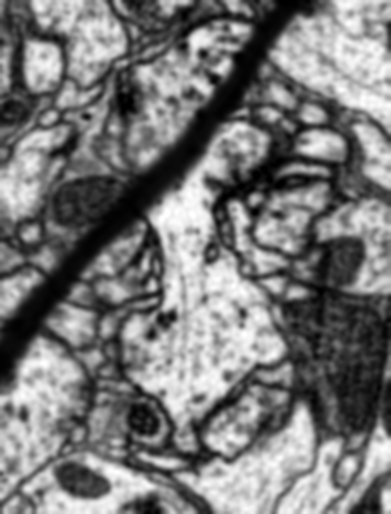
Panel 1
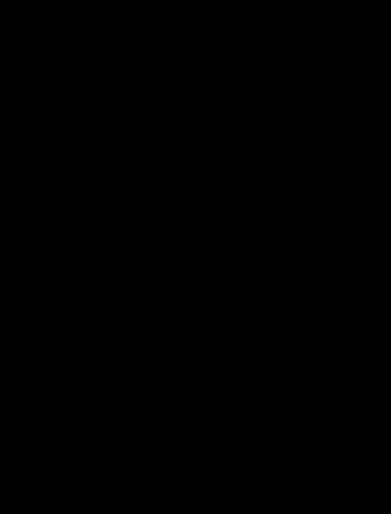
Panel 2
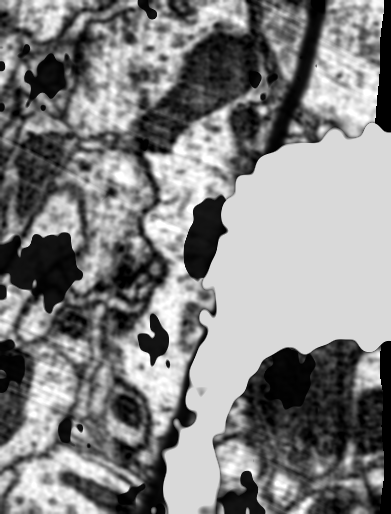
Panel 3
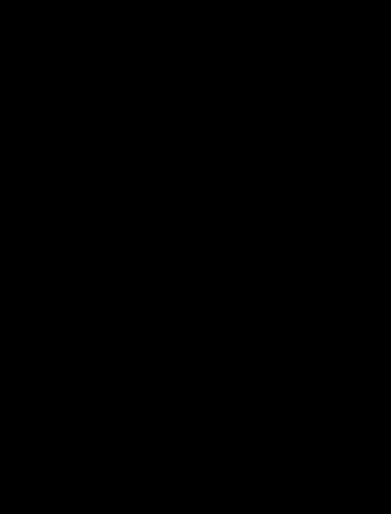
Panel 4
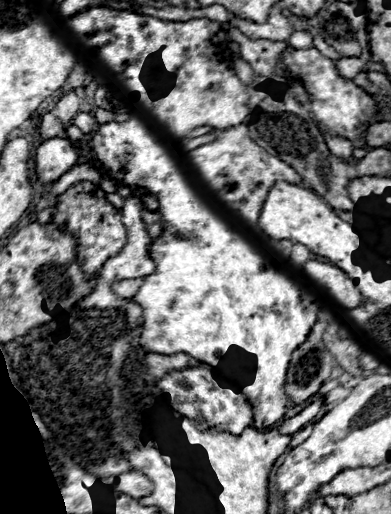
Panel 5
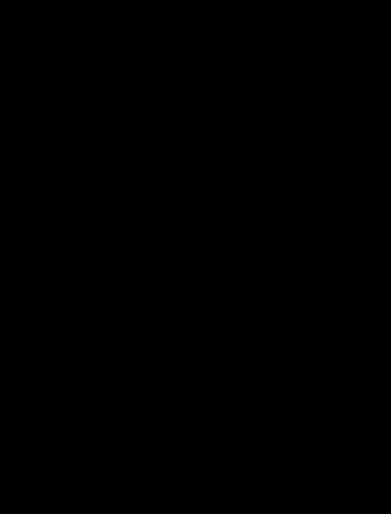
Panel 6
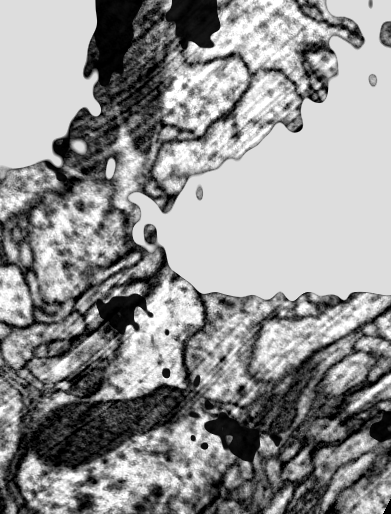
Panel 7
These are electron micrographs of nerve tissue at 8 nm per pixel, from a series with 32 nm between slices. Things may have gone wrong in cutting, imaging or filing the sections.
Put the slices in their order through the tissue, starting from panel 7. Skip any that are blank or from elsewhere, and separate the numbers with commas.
7, 3, 5, 1

